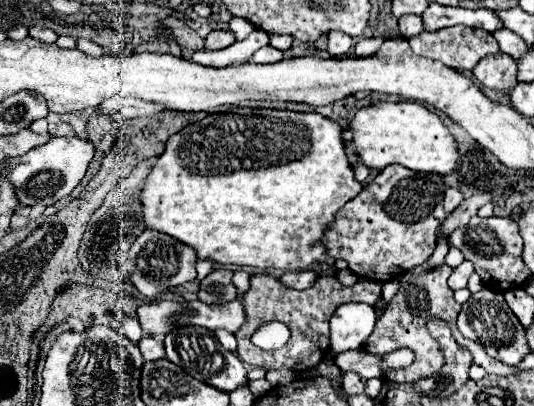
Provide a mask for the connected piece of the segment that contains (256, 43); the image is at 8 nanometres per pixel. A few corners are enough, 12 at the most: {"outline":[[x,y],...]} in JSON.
{"outline":[[253,30],[223,50],[199,50],[189,60],[203,66],[235,66],[269,44]]}

